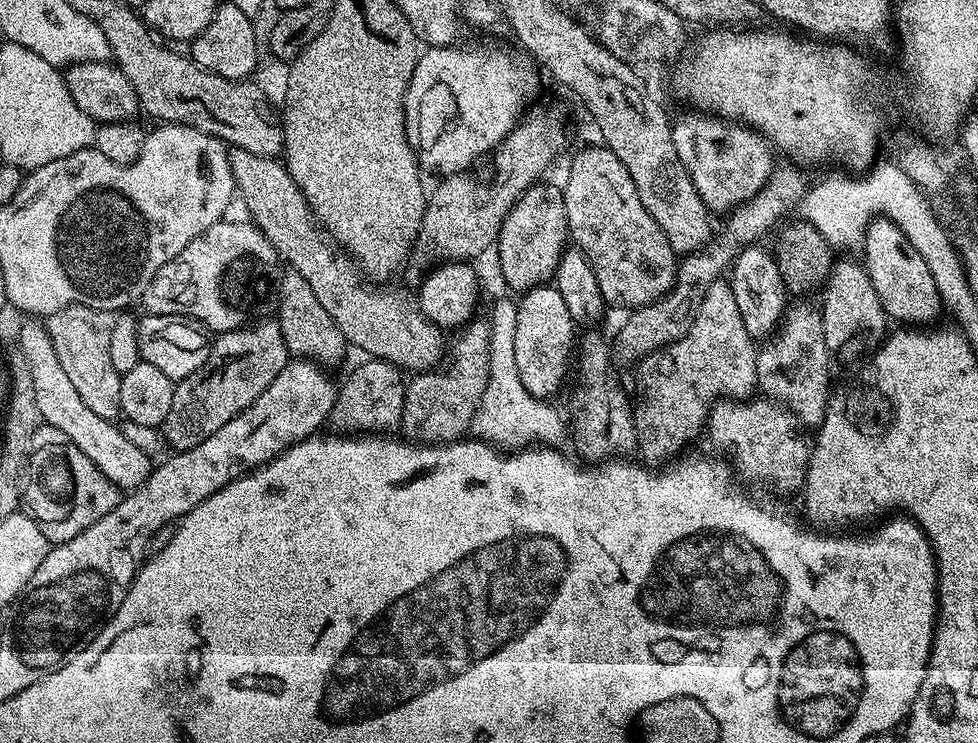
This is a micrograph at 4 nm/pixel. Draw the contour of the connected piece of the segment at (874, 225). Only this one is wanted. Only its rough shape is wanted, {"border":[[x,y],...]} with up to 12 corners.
{"border":[[877,216],[862,263],[884,312],[932,326],[934,274],[893,220]]}

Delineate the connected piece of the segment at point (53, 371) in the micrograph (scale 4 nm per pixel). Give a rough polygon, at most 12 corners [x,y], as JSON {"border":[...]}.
{"border":[[25,319],[19,346],[39,374],[41,421],[66,434],[121,490],[153,457],[78,398],[47,327]]}

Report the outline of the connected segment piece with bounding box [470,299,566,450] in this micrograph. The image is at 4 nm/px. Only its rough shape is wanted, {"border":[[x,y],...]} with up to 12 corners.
{"border":[[517,301],[486,316],[490,368],[470,429],[501,450],[560,446],[566,420],[518,378]]}

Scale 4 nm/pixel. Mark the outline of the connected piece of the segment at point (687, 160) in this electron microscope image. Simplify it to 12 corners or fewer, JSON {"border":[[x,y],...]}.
{"border":[[716,114],[672,125],[709,213],[764,189],[773,149]]}

